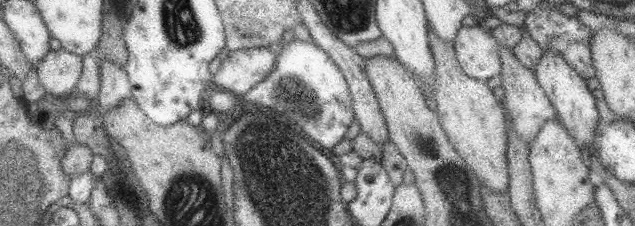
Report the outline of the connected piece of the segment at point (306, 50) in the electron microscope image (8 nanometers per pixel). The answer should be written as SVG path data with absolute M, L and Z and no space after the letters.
M301 39L283 45L274 69L243 95L243 101L287 115L307 133L305 139L329 150L344 139L355 119L350 89L339 66L324 49Z

